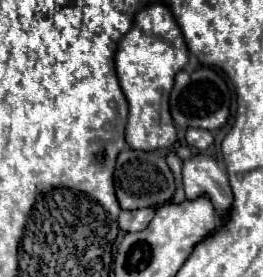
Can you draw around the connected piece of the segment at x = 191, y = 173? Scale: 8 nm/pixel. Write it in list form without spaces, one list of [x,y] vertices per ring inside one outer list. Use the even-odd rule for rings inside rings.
[[[196,154],[192,160],[184,162],[182,184],[188,200],[206,196],[212,202],[222,224],[226,224],[234,196],[228,184],[226,170],[220,168],[214,158]]]

